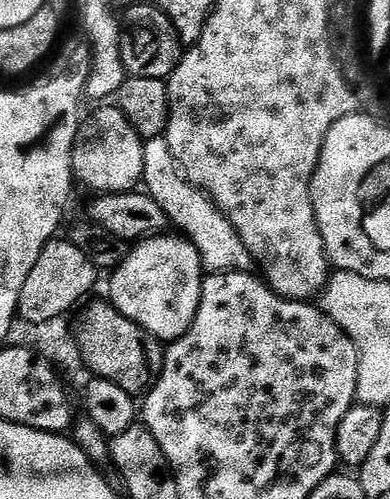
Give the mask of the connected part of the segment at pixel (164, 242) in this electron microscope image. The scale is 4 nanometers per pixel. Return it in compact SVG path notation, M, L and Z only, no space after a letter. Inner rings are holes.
M180 234L169 235L148 236L145 240L136 241L130 247L125 261L118 268L112 269L110 276L113 277L109 280L109 293L107 293L108 299L128 320L138 324L143 331L156 336L161 342L172 342L187 334L199 310L203 279L199 250L195 250L193 243Z

